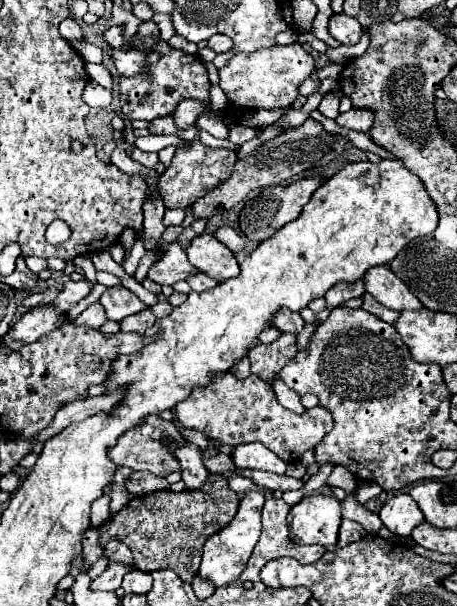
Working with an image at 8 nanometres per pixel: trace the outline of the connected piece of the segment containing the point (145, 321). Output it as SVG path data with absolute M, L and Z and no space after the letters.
M147 308L135 316L127 316L121 320L121 332L135 332L135 334L143 334L147 328L151 328L155 324L155 316L153 312Z

